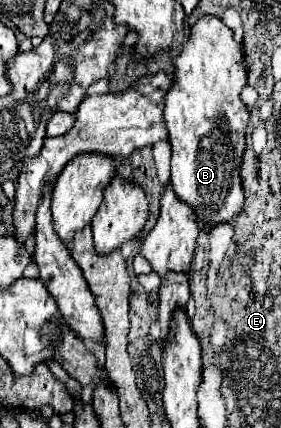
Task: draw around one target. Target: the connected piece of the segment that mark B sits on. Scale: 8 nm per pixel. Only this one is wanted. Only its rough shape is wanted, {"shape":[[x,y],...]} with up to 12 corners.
{"shape":[[201,17],[165,95],[171,187],[205,229],[243,207],[243,47]]}

